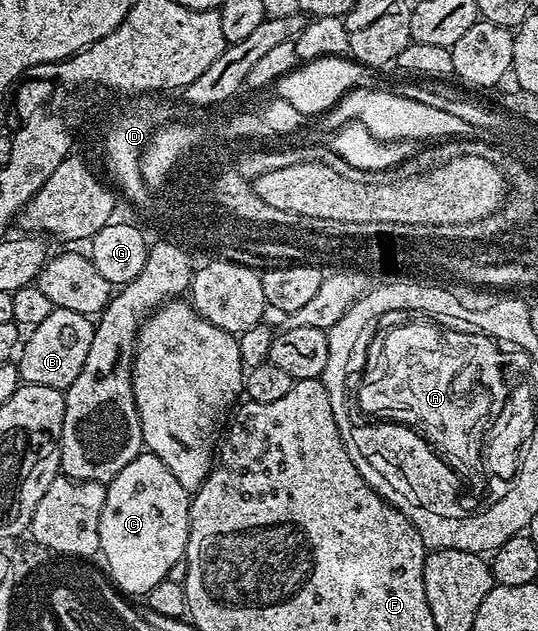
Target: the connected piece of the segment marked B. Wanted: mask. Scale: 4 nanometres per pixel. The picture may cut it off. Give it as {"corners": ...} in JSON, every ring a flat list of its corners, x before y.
{"corners":[[53,308,52,314,45,321,30,330,19,350,18,368,21,382,38,387,54,387,61,391,68,389,70,383,78,379,78,371,82,371,86,363,95,330,93,318,89,314]]}

